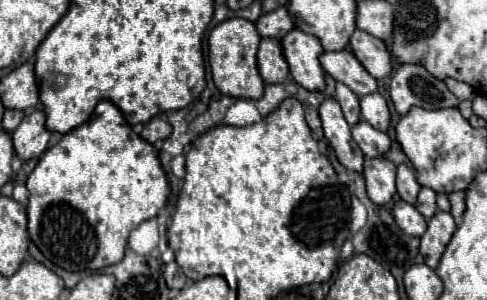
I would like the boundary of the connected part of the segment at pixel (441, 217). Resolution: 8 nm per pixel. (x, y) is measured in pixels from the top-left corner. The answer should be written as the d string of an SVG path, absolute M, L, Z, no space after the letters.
M438 210L428 220L428 230L420 238L420 254L424 256L424 262L430 268L438 266L438 262L442 258L442 252L444 252L446 244L450 242L454 230L456 230L456 222L454 222L450 212L440 212Z

